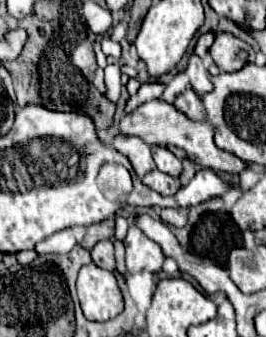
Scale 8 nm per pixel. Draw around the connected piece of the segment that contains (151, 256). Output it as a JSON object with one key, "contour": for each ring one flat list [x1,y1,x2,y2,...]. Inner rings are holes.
{"contour":[[130,224,128,234,124,238,126,246,126,268,130,274,140,272,140,270,150,270,158,272,164,262,162,248,150,240,136,224]]}

